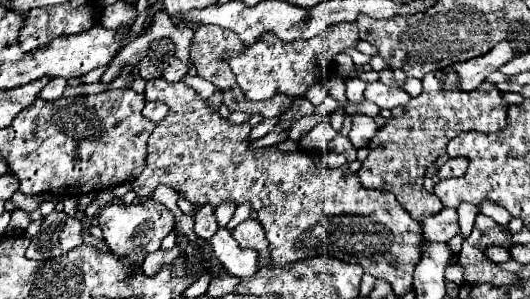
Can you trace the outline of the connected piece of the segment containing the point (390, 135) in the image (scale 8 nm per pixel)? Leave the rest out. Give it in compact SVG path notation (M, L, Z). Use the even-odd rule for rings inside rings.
M448 69L426 74L422 84L424 92L418 98L392 110L392 120L388 120L368 144L370 154L358 172L366 188L394 192L396 200L414 220L424 220L442 210L442 202L434 194L422 190L422 180L426 168L446 154L446 144L460 132L498 132L506 126L506 102L500 98L494 84L484 82L474 92L454 92L449 88L458 85L458 76ZM448 76L454 84L446 84Z

